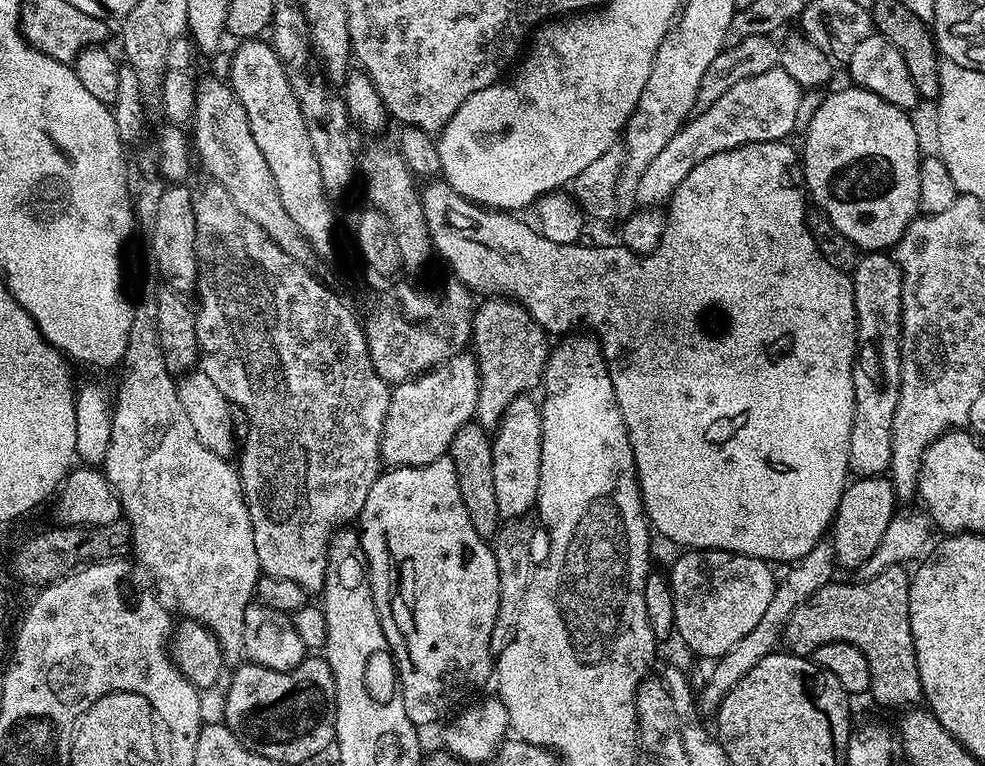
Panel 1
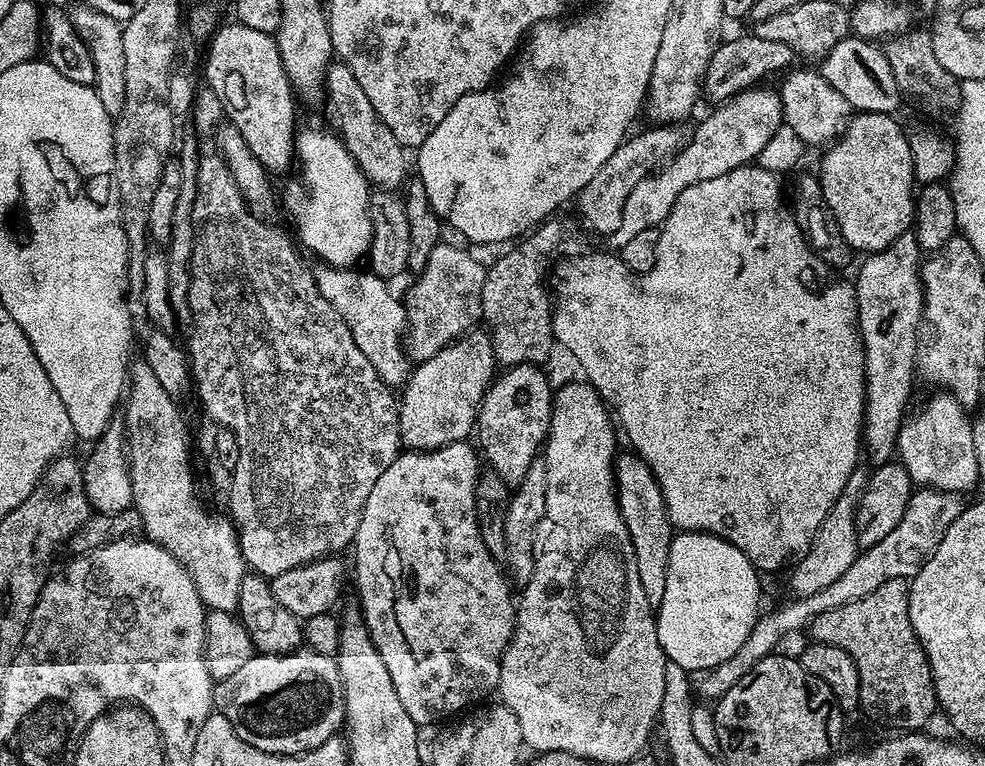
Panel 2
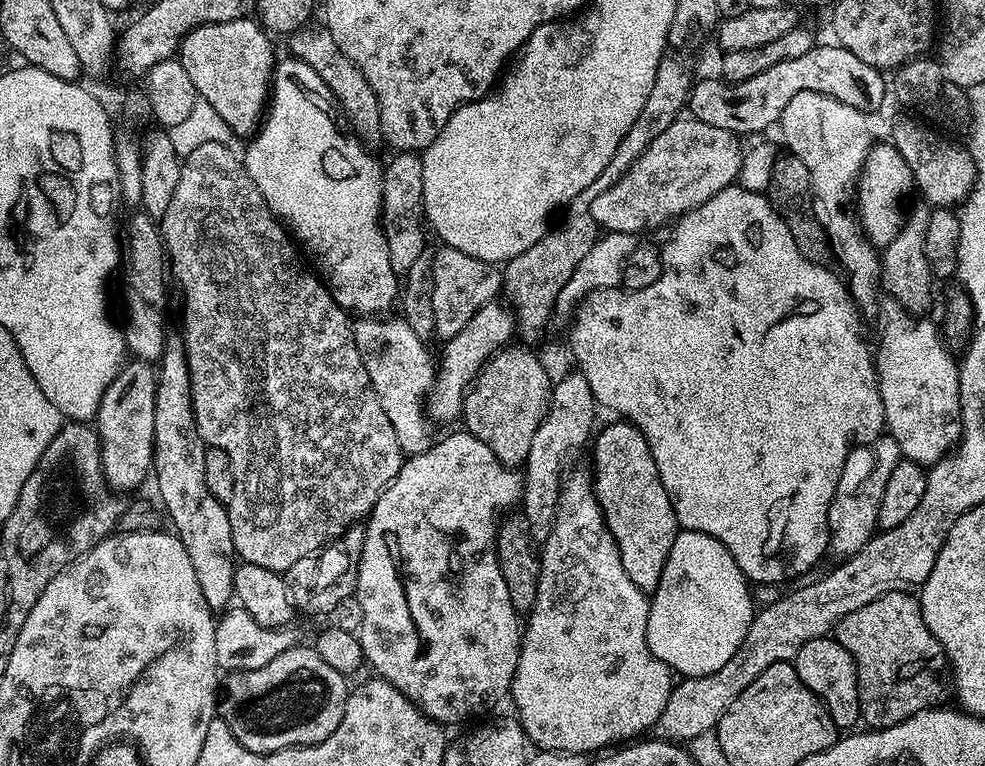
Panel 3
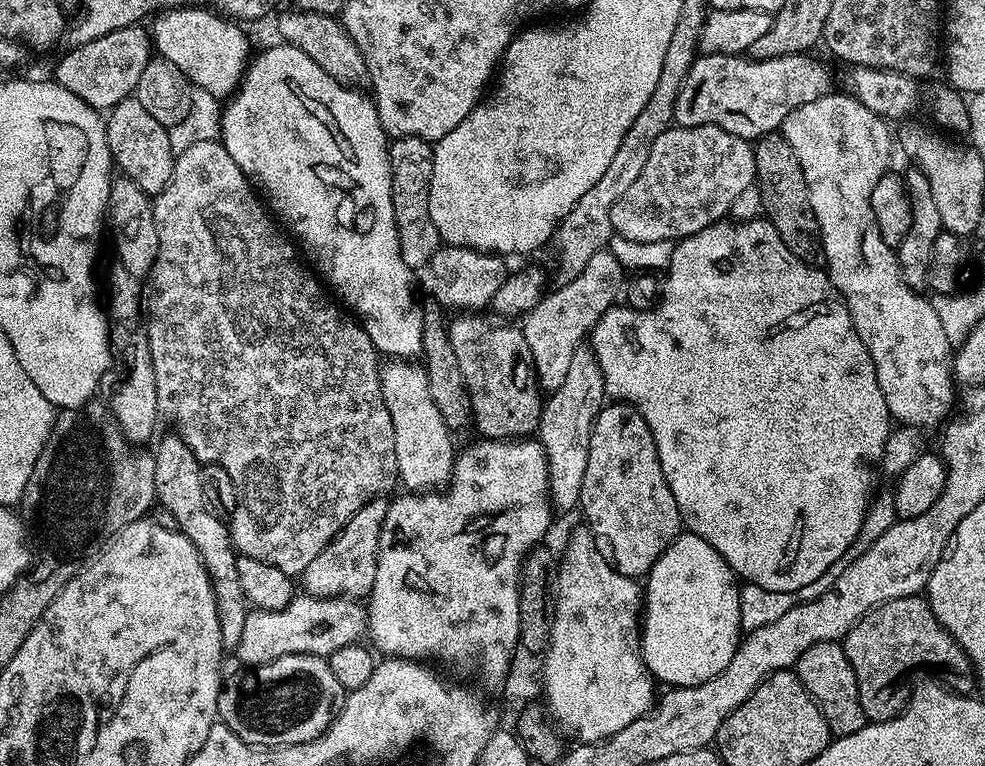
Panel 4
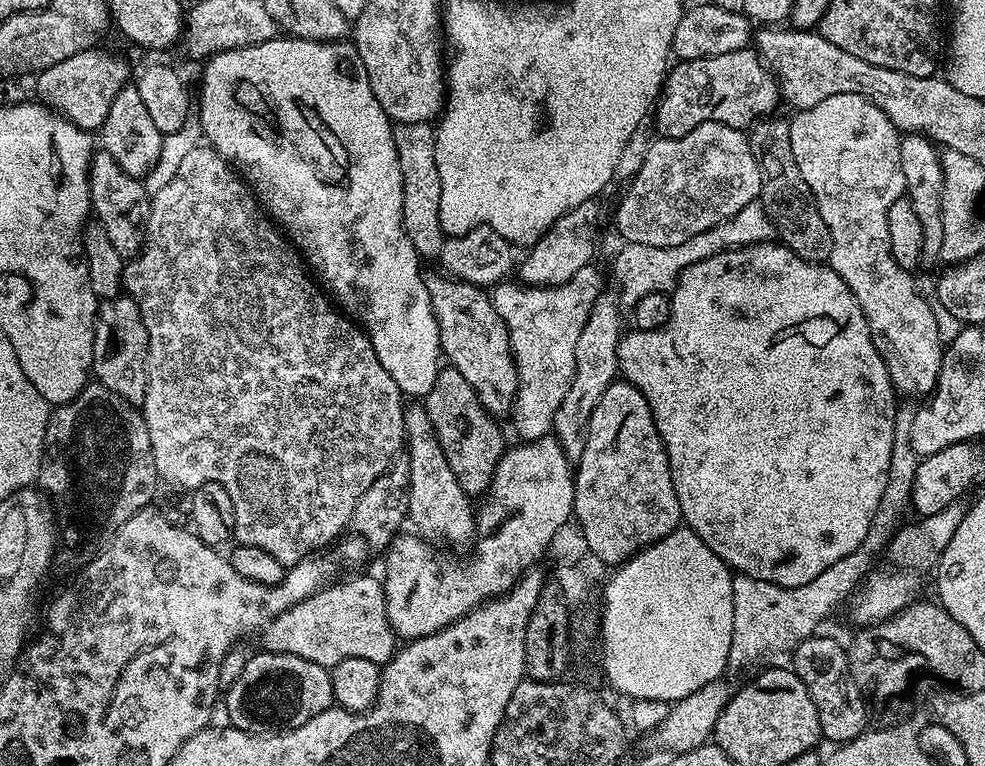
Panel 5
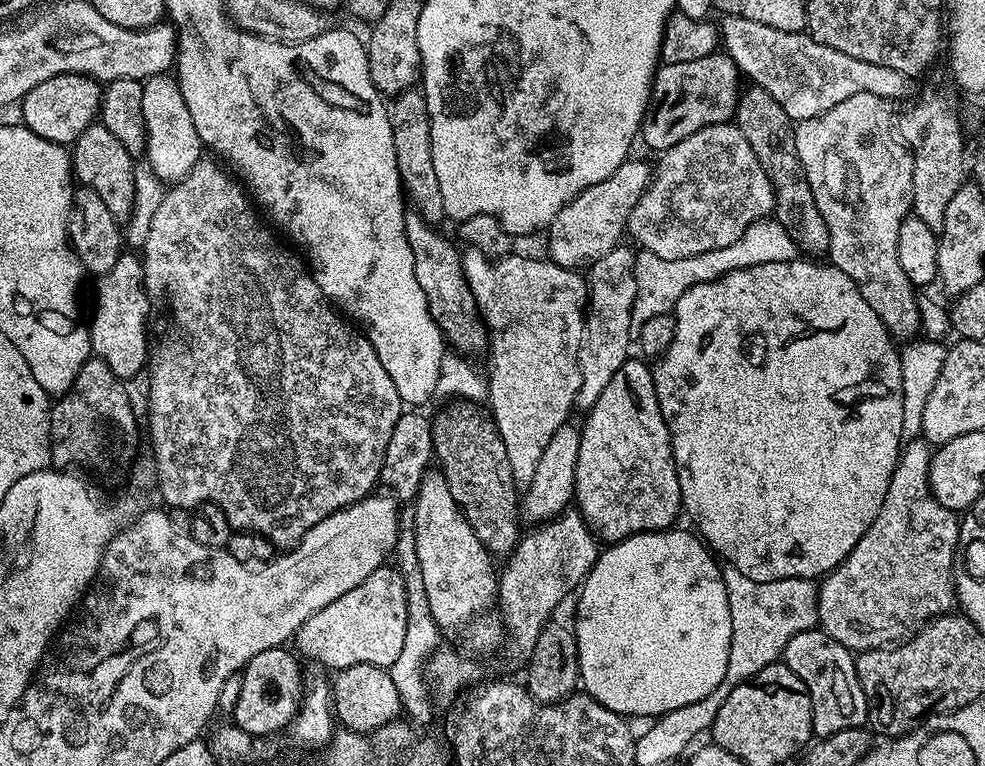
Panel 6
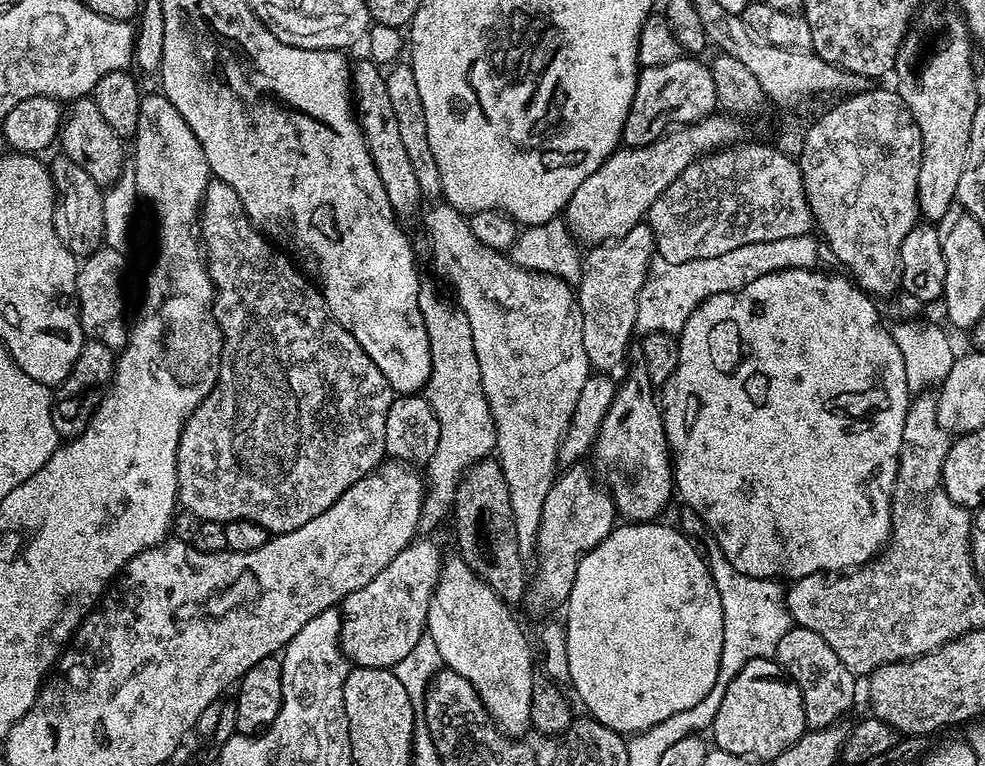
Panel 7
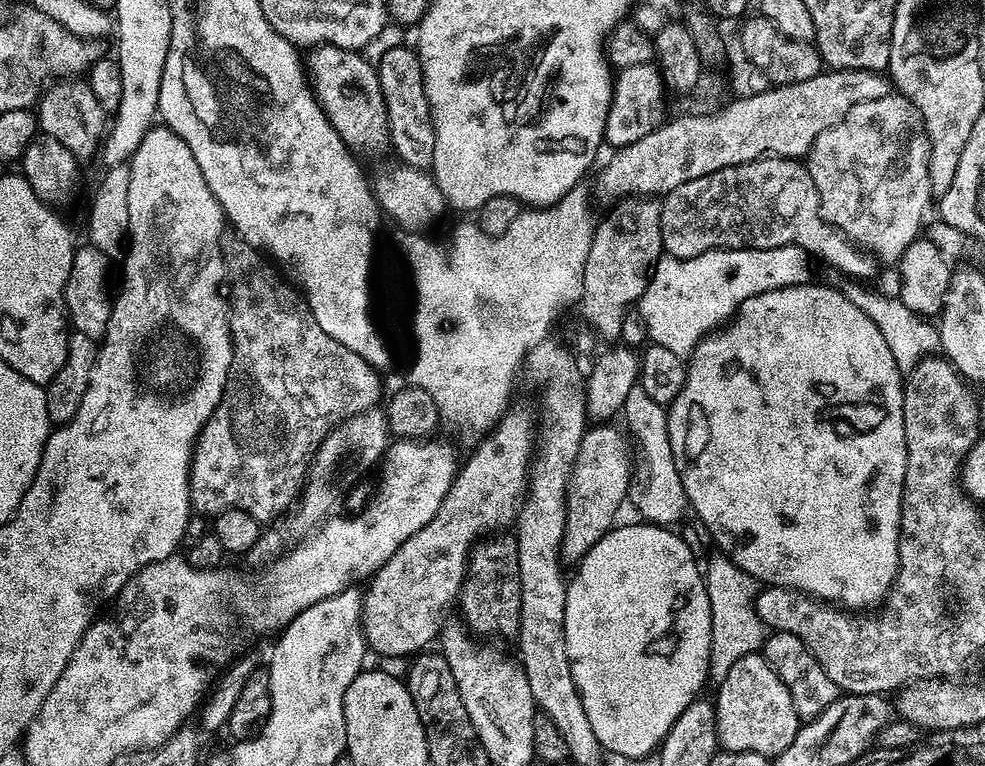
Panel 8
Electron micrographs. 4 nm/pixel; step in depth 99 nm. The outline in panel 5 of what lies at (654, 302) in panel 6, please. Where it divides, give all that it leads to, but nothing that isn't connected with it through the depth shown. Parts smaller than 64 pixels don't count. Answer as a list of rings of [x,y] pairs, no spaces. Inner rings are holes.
[[[757,202],[742,206],[742,210],[738,210],[738,214],[730,219],[702,234],[694,234],[694,238],[686,238],[686,242],[681,242],[678,246],[659,248],[621,243],[621,248],[616,252],[616,261],[612,264],[612,272],[616,275],[618,303],[621,309],[634,309],[642,298],[646,298],[646,294],[671,293],[685,268],[694,266],[694,262],[702,262],[719,252],[728,252],[731,248],[745,248],[747,244],[767,244],[775,236],[776,227],[770,222],[763,206]]]

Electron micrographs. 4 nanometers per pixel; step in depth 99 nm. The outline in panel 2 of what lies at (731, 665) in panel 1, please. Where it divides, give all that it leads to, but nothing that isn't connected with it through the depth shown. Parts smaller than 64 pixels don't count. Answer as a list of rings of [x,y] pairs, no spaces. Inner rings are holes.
[[[857,466],[850,474],[842,494],[830,506],[826,518],[822,518],[822,526],[810,546],[810,550],[791,569],[788,584],[792,587],[791,595],[799,598],[818,594],[818,590],[826,590],[826,586],[831,586],[833,582],[838,582],[850,566],[854,566],[857,556],[862,549],[860,539],[856,533],[856,511],[860,509],[860,499],[864,496],[864,490],[868,487],[869,473],[863,472],[863,467]]]

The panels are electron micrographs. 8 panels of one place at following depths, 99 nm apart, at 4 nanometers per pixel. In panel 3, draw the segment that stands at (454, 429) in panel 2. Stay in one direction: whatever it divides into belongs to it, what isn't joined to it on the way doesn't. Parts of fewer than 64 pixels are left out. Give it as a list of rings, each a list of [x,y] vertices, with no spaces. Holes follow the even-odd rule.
[[[493,302],[482,306],[482,310],[478,310],[478,314],[474,314],[474,318],[470,318],[470,322],[466,322],[466,326],[454,334],[454,338],[446,341],[443,345],[444,353],[438,356],[436,378],[432,381],[432,389],[428,391],[426,401],[426,411],[437,425],[461,419],[464,396],[475,382],[476,375],[482,371],[490,357],[501,348],[509,347],[516,335],[516,313],[507,303]]]

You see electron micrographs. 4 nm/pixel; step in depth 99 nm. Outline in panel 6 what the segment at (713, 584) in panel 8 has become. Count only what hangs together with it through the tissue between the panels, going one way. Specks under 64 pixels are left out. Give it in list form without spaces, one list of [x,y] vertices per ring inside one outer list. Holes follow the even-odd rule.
[[[725,567],[723,569],[726,586],[726,602],[730,602],[730,658],[726,662],[726,674],[722,682],[718,682],[720,692],[716,696],[724,696],[724,692],[734,690],[743,680],[758,674],[766,666],[777,663],[786,650],[786,642],[794,638],[794,634],[802,634],[806,630],[817,627],[816,593],[817,585],[811,579],[795,576],[774,582],[754,582],[754,578],[746,578],[742,570]]]

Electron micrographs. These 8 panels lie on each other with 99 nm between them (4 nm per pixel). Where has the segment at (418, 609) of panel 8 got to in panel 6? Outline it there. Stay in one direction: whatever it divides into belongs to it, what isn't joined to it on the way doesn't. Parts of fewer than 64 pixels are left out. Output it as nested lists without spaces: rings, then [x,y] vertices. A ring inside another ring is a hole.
[[[385,566],[374,570],[362,586],[354,586],[318,614],[306,618],[294,637],[295,651],[301,657],[317,660],[325,669],[369,664],[389,669],[401,653],[407,622],[407,594],[399,568]]]

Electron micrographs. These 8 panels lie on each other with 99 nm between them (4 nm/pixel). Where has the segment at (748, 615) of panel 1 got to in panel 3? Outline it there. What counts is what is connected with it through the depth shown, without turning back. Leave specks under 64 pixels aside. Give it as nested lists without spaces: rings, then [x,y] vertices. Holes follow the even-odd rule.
[[[677,531],[660,584],[650,596],[648,645],[653,654],[684,678],[714,674],[742,646],[753,615],[754,592],[734,554],[710,534]]]

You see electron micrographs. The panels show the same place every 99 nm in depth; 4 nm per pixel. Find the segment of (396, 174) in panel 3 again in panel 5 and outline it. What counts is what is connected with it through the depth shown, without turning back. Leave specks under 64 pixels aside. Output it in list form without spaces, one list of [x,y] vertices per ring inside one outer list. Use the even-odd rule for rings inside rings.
[[[429,122],[396,124],[392,130],[394,146],[398,150],[398,166],[402,170],[402,222],[410,246],[421,258],[439,257],[446,239],[438,206],[442,202],[442,178],[438,178],[438,162],[434,158],[436,130]]]

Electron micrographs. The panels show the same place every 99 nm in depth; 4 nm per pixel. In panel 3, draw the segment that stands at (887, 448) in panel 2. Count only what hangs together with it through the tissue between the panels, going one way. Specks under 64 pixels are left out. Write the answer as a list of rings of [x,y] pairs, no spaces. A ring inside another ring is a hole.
[[[920,202],[916,209],[909,211],[904,225],[898,230],[894,242],[882,249],[880,256],[880,282],[883,291],[895,300],[909,314],[924,314],[932,304],[932,268],[926,262],[926,229],[930,222],[932,208]]]

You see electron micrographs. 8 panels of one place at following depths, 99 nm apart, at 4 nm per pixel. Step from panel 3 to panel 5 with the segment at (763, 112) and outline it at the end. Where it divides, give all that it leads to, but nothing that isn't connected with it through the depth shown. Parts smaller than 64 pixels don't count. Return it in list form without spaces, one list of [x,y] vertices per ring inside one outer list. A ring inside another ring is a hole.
[[[751,47],[730,54],[676,62],[664,77],[660,99],[654,105],[655,135],[677,140],[694,130],[694,126],[702,126],[702,122],[722,122],[731,128],[748,130],[757,120],[771,117],[776,103],[781,100],[780,86],[771,68]]]

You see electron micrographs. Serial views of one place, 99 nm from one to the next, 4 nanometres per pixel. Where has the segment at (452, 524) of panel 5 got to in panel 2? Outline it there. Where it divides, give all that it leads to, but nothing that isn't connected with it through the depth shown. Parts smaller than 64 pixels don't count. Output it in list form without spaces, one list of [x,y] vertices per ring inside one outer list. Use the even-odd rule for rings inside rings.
[[[320,262],[312,268],[312,277],[322,294],[322,298],[326,298],[326,302],[330,302],[330,306],[334,306],[334,310],[342,318],[342,322],[346,322],[358,350],[362,350],[362,354],[366,354],[366,358],[370,358],[370,366],[374,366],[378,378],[382,378],[382,382],[389,388],[399,389],[408,383],[410,375],[410,357],[406,351],[405,340],[408,314],[404,310],[401,297],[395,296],[388,289],[390,287],[389,281],[383,280],[381,276],[376,276],[370,270],[356,271],[360,270],[353,270],[352,268],[333,269],[329,264]]]

